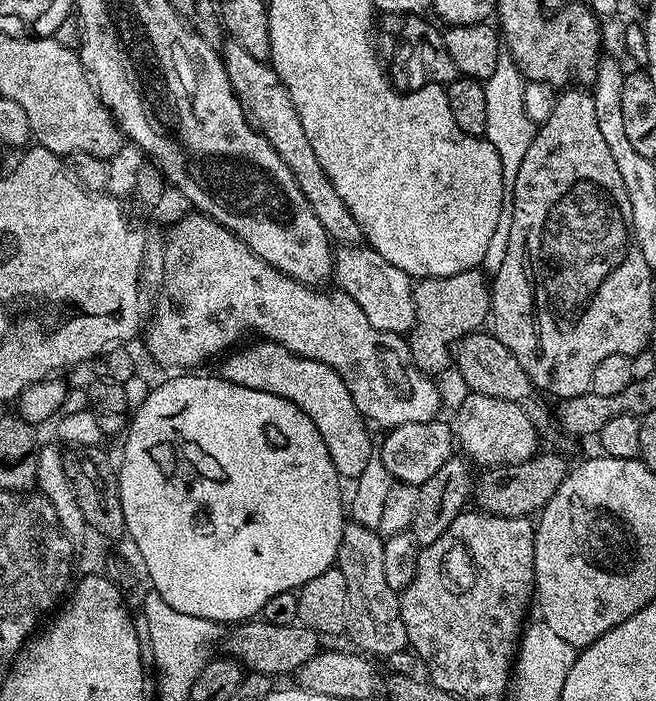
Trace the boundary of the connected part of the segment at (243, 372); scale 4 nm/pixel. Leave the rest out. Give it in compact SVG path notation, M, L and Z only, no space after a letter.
M265 339L256 343L260 344L252 344L249 348L240 346L229 351L219 361L220 379L286 398L286 402L298 406L298 410L302 410L302 414L306 414L306 418L318 426L318 434L322 434L322 442L326 442L326 450L330 450L330 462L334 462L334 470L345 481L355 481L374 454L374 440L372 444L369 425L358 406L354 406L354 398L350 398L346 382L342 382L340 375L330 366L296 356L286 350L286 346Z

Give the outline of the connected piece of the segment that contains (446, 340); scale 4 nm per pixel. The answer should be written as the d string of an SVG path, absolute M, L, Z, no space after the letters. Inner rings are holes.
M471 268L462 274L453 276L430 276L421 279L412 289L413 304L416 307L416 324L413 325L407 337L408 352L411 363L419 372L427 372L429 376L439 377L439 372L451 369L454 364L454 349L456 344L471 332L483 329L492 311L492 289L490 280L480 268Z

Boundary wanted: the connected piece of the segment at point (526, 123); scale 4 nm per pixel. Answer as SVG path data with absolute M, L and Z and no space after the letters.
M502 58L498 66L494 66L494 74L490 74L483 85L486 90L484 136L494 146L494 150L498 150L498 158L502 162L502 178L511 182L518 178L518 166L522 166L522 158L526 158L526 150L530 150L530 142L536 137L537 125L532 124L528 108L524 105L526 81L511 58Z

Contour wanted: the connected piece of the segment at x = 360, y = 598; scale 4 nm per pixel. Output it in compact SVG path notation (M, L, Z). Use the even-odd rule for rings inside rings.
M345 523L342 542L338 546L335 567L342 570L346 577L346 598L348 599L348 626L346 636L353 640L355 647L361 653L369 657L387 658L398 654L398 650L409 647L406 626L402 626L402 610L400 609L400 597L386 582L386 573L382 563L382 550L384 540L379 531L367 528L361 524Z

